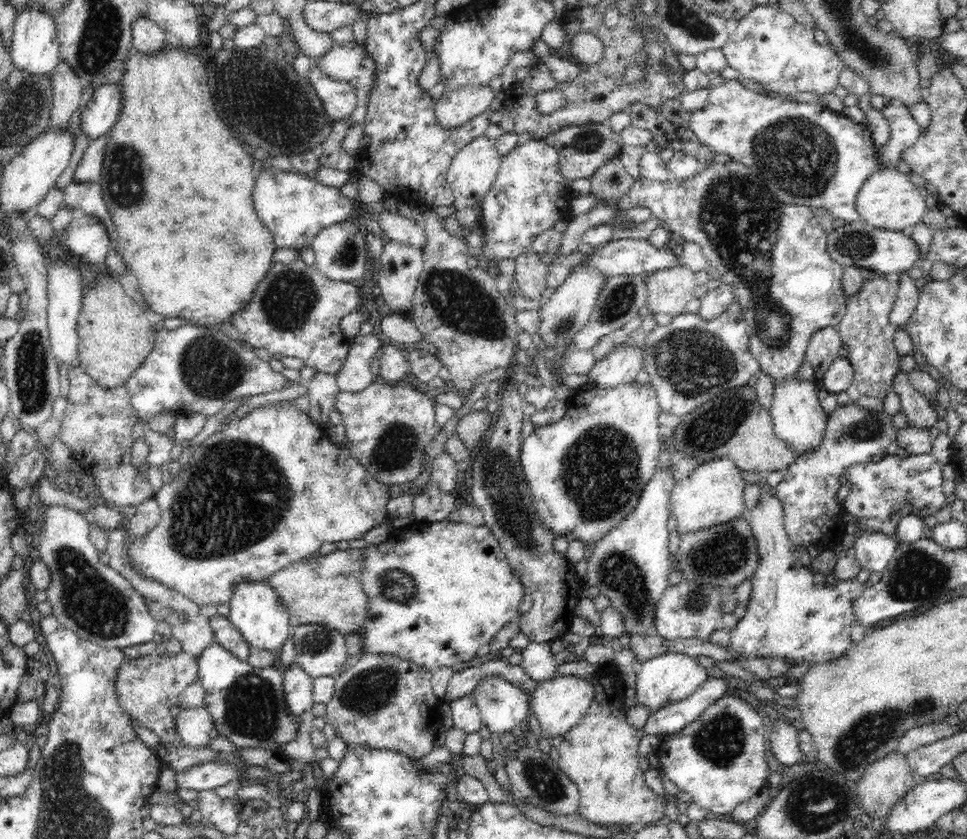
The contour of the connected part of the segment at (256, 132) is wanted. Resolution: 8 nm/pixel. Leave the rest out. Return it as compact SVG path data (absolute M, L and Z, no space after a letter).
M284 19L284 30L280 36L266 37L256 48L238 48L234 44L230 50L216 51L214 62L210 62L210 97L216 110L222 110L221 118L226 118L226 126L234 126L238 138L252 148L261 148L272 157L294 155L310 151L322 144L330 134L330 118L322 101L314 92L312 84L306 84L306 78L294 72L294 60L300 56L300 47L291 31L289 22Z

